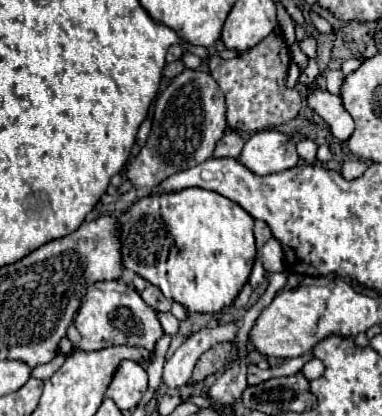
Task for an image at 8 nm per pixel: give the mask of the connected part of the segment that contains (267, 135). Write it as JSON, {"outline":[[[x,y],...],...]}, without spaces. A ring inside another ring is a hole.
{"outline":[[[263,130],[255,132],[247,140],[239,162],[245,164],[251,172],[265,176],[297,166],[299,154],[295,144],[289,142],[289,136],[277,130]]]}

